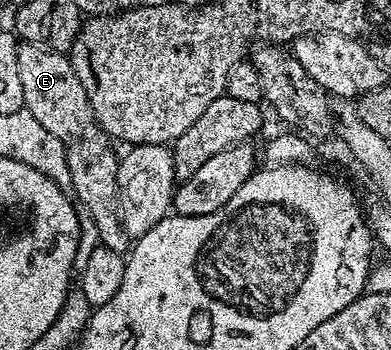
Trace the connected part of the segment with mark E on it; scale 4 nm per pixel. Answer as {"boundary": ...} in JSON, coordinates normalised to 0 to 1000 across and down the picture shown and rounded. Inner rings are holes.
{"boundary":[[[56,126],[46,149],[46,214],[64,317],[82,326],[128,383],[161,400],[192,397],[238,351],[228,283],[210,234],[189,211],[182,169],[166,151],[118,131]]]}

